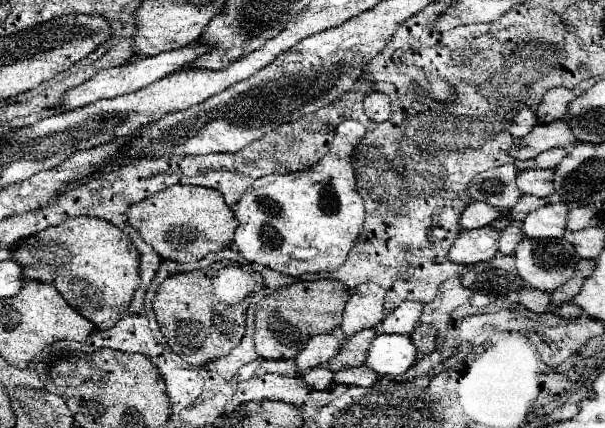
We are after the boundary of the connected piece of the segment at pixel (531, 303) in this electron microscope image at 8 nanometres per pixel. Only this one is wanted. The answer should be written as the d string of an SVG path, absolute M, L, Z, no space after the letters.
M525 287L521 293L519 293L519 303L523 307L527 307L529 311L537 313L537 315L543 315L547 313L551 307L551 295L545 293L545 291L537 291L537 289L531 289L531 287Z

